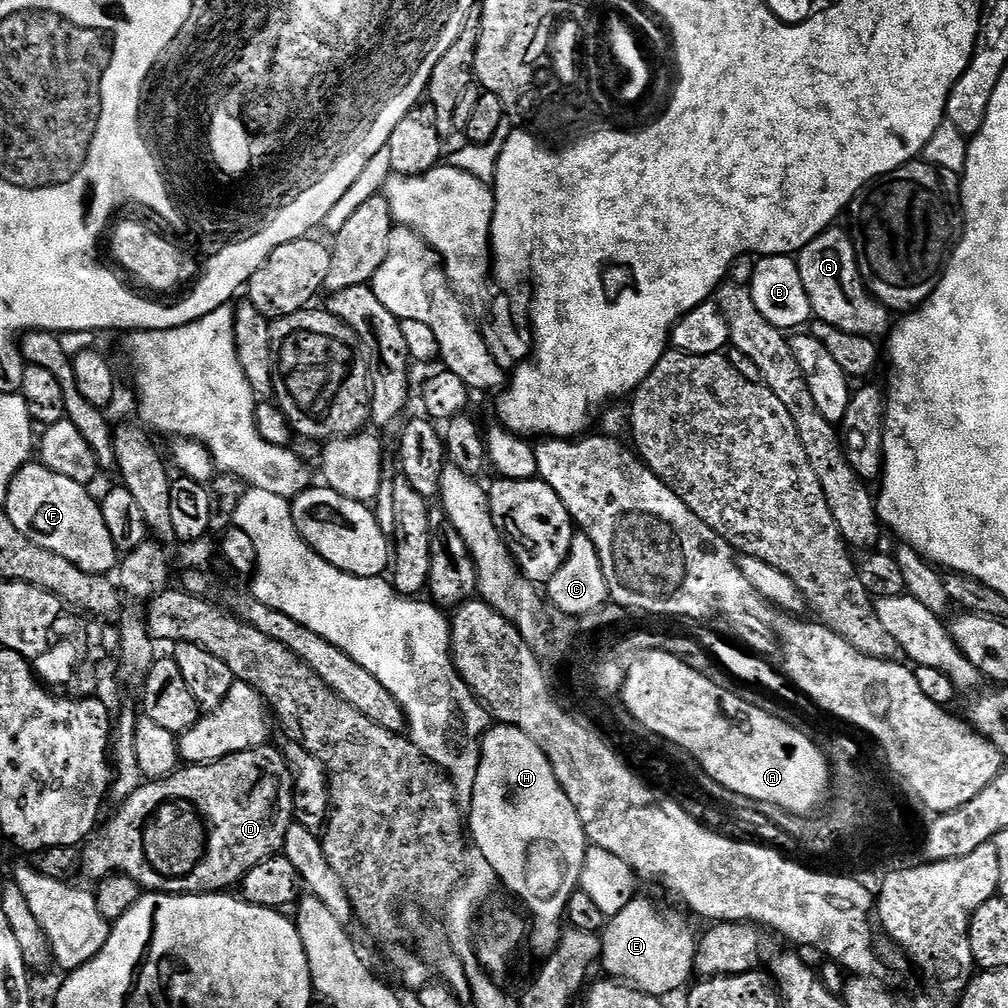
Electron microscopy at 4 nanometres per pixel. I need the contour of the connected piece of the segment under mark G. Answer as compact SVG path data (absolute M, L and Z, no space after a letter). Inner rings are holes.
M833 226L818 234L814 242L810 242L798 253L798 263L802 286L806 286L806 294L810 298L812 314L816 320L850 334L887 337L894 324L893 313L879 304L865 286L856 257L856 245L845 229L843 232L840 226Z

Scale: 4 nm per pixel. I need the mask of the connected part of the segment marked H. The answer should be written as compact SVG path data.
M492 726L480 741L480 765L478 782L474 782L472 806L466 812L466 828L471 843L494 866L501 885L507 887L536 919L536 928L531 929L531 939L536 939L536 948L541 957L551 956L558 946L562 925L566 920L570 898L580 886L582 862L586 862L589 850L588 835L584 832L582 818L574 810L574 802L566 798L546 754L522 730L507 726Z

